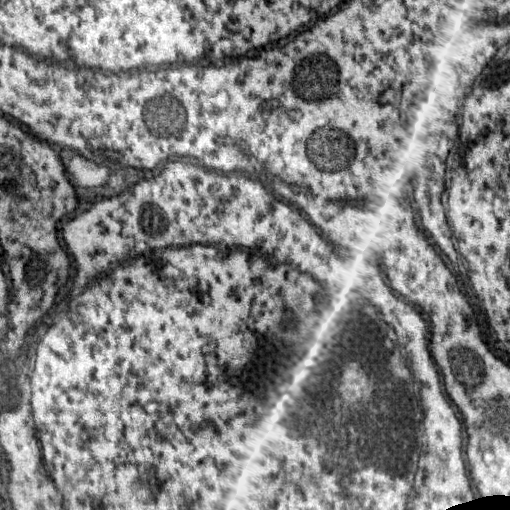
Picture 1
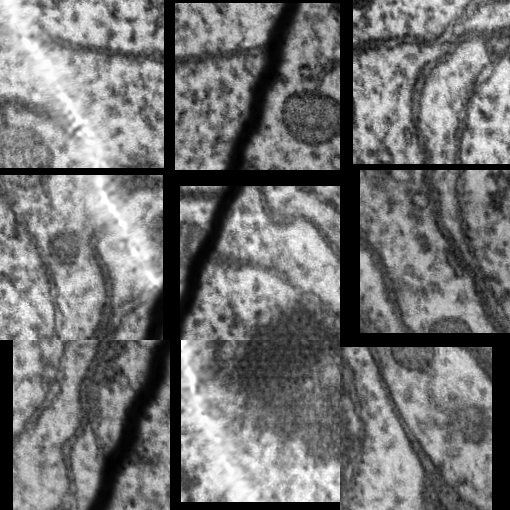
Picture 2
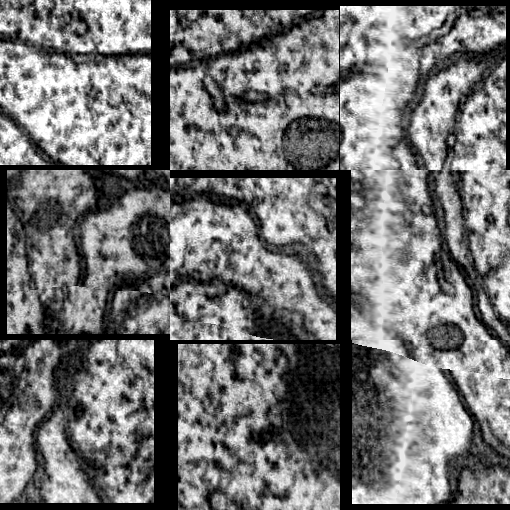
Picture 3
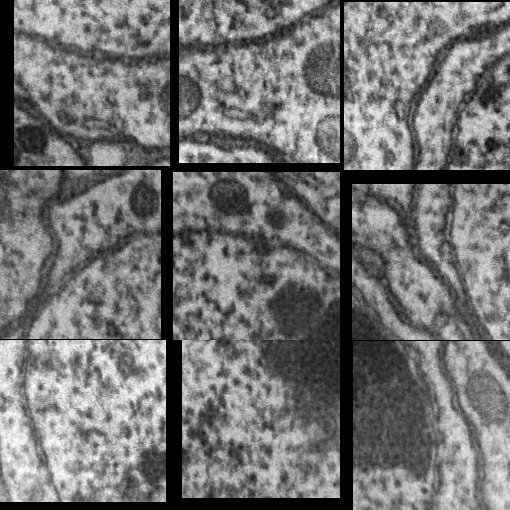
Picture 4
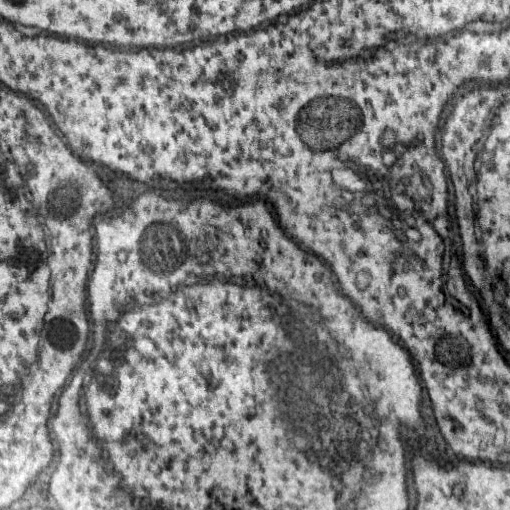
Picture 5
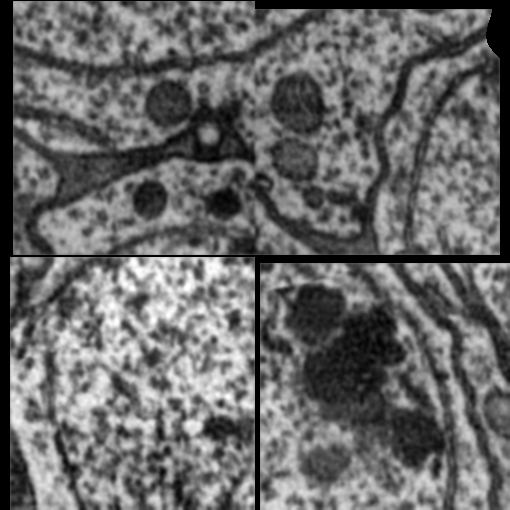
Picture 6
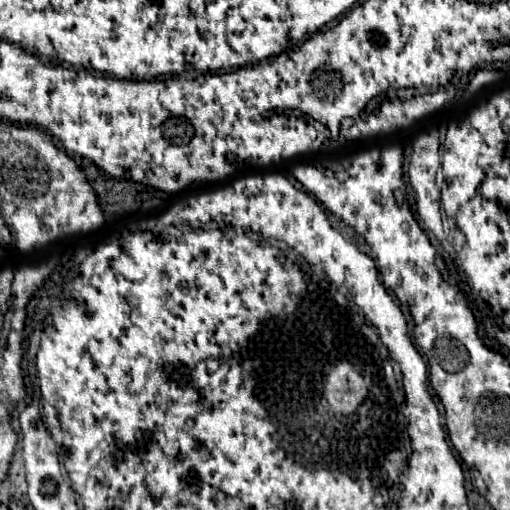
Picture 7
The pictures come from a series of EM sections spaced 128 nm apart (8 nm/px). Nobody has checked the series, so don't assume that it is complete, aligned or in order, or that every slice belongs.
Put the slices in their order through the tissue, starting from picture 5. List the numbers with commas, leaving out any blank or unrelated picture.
5, 3, 2, 7, 1, 4, 6

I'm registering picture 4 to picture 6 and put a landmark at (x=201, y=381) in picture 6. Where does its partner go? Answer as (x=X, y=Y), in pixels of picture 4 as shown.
(x=187, y=373)

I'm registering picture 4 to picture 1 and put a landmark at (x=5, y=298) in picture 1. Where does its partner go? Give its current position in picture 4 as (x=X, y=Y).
(x=0, y=287)

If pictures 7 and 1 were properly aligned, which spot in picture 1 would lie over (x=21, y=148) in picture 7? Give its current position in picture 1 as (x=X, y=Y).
(x=9, y=137)

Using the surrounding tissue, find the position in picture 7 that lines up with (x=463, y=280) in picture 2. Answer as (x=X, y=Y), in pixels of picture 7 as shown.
(x=454, y=285)

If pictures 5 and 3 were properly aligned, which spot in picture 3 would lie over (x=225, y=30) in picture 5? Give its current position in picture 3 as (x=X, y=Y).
(x=206, y=48)

